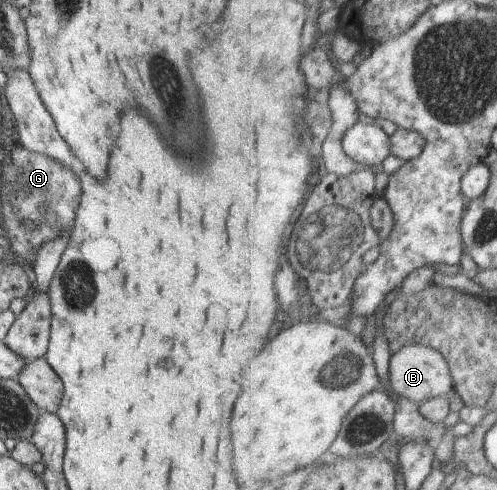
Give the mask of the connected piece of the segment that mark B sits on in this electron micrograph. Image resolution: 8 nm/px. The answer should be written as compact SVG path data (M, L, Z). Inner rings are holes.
M414 343L394 352L387 372L394 392L398 396L418 404L418 406L434 398L446 397L456 386L446 356L424 344Z

